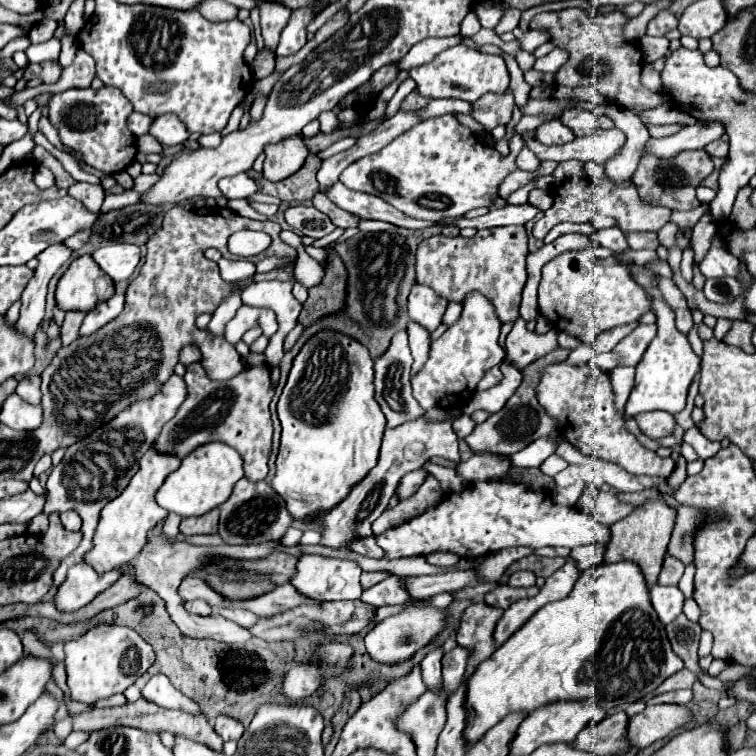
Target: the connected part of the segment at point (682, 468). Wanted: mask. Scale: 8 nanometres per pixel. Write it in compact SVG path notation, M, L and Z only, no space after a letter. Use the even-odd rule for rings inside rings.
M676 463L674 472L667 478L671 488L679 487L687 478L687 463Z

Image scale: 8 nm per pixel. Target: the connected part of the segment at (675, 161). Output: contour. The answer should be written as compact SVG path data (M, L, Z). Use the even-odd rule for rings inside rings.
M688 150L670 160L644 156L638 164L638 170L632 182L638 194L650 204L666 206L670 210L694 210L700 206L694 188L698 186L698 180L704 180L712 170L714 170L714 164L710 156L706 154L706 150Z

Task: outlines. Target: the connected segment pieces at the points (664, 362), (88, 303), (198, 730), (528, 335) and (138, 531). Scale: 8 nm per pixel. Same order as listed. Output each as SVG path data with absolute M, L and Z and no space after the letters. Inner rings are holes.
M640 266L632 272L636 276L636 282L642 284L646 290L652 294L652 312L658 316L656 326L658 334L650 342L648 350L644 352L644 358L636 366L636 378L634 378L634 388L632 394L626 402L626 416L636 416L640 412L650 412L650 410L664 410L670 414L678 414L686 406L688 398L688 388L694 380L694 376L700 372L700 356L692 350L686 334L682 334L676 324L674 324L674 312L672 308L662 300L660 290L654 286L652 278L642 274Z
M92 256L76 258L56 288L56 306L64 312L90 312L94 304L114 296L114 282L104 276ZM100 284L100 290L98 290Z
M140 698L138 702L130 702L126 706L118 706L118 708L94 708L90 710L90 714L72 714L72 726L74 730L102 730L102 728L114 728L114 726L134 726L134 728L150 730L150 732L170 730L172 734L182 734L186 738L202 742L210 746L212 750L218 750L218 752L222 750L220 736L216 736L214 728L204 716L190 716L188 712L182 712L182 710L168 710L144 698Z
M518 318L514 322L512 332L506 338L506 360L514 362L518 368L532 364L534 360L554 352L558 348L558 332L550 330L546 334L538 334L526 328L526 322Z
M148 450L142 456L140 470L132 476L126 490L102 508L100 522L94 534L94 546L84 556L86 564L90 564L96 572L104 574L104 572L110 572L112 568L124 566L126 562L130 562L134 556L142 552L144 542L148 542L148 532L168 516L168 512L156 504L154 494L162 486L166 476L174 472L178 466L180 466L180 458L176 456L162 456L154 450Z

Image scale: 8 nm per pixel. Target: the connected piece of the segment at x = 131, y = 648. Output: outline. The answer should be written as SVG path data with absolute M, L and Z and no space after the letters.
M98 624L84 636L66 642L64 652L70 694L74 700L88 704L124 692L154 664L152 646L138 632L112 624Z

